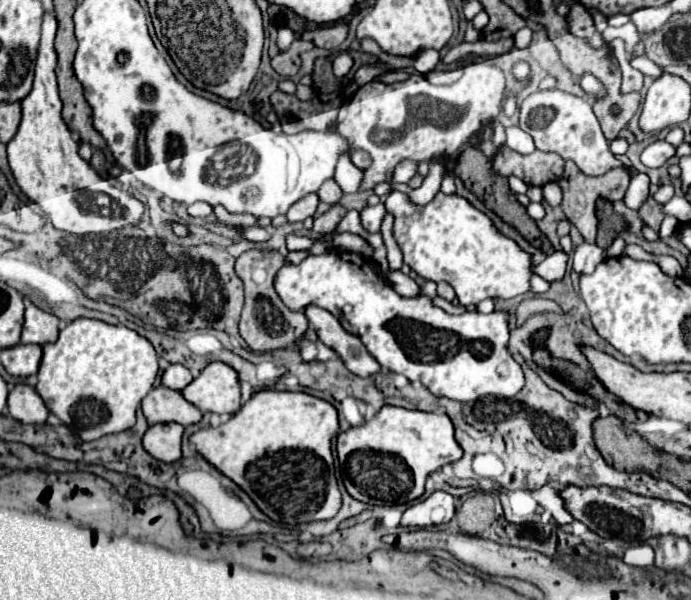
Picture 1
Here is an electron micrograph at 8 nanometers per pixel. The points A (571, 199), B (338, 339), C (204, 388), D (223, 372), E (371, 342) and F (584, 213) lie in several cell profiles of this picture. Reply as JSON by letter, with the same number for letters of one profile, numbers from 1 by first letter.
{"A":1,"B":2,"C":3,"D":3,"E":4,"F":1}

